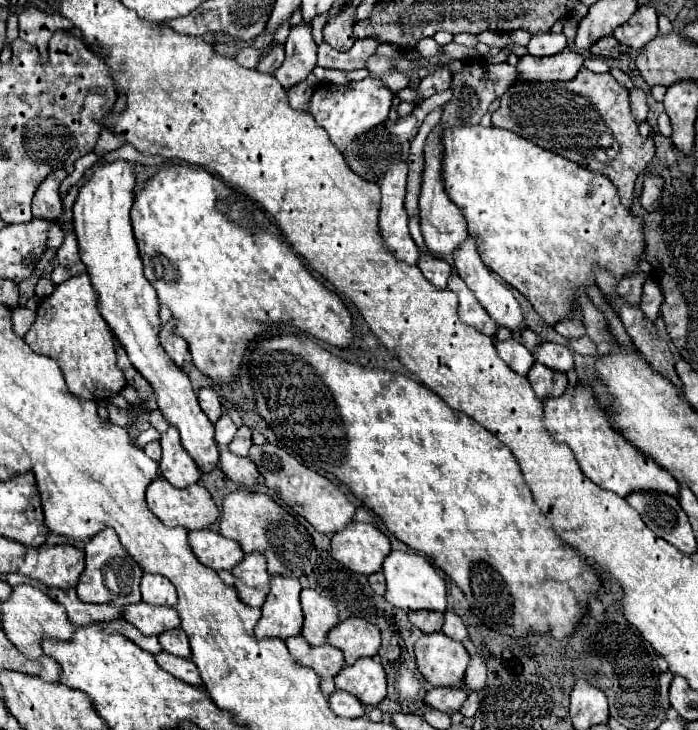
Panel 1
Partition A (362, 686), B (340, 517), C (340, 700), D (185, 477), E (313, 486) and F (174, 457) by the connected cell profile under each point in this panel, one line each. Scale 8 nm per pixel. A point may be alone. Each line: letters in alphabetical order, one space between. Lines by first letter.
A
B E
C
D F

